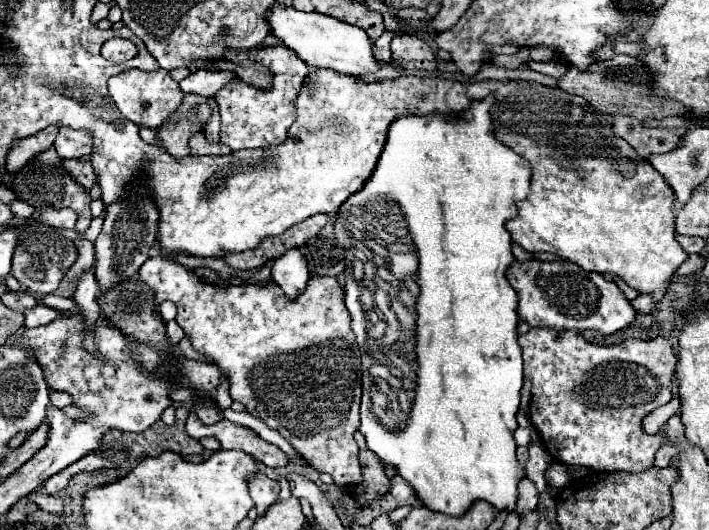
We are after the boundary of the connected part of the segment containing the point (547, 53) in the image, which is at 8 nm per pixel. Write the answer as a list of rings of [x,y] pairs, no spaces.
[[[535,46],[529,50],[529,56],[533,60],[539,60],[539,62],[545,62],[545,60],[551,60],[555,56],[555,50],[553,48],[547,48],[547,46]]]

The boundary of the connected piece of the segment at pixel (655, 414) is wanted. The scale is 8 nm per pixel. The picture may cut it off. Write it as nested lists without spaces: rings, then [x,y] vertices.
[[[675,396],[669,404],[665,404],[665,406],[661,406],[661,408],[657,408],[657,410],[653,410],[645,420],[643,420],[643,430],[647,432],[647,434],[657,434],[659,430],[661,430],[661,426],[679,410],[679,398]]]

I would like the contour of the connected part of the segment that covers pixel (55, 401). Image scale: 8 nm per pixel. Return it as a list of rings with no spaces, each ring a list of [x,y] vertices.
[[[51,391],[50,393],[51,405],[62,409],[72,403],[72,399],[66,392]]]

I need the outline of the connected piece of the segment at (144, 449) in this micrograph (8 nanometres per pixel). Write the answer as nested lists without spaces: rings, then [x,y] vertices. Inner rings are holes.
[[[177,408],[177,410],[175,410],[175,424],[173,424],[173,426],[167,426],[167,424],[163,424],[163,422],[159,420],[159,422],[155,422],[151,428],[147,428],[145,432],[139,432],[139,434],[135,434],[135,432],[123,432],[123,430],[115,430],[115,428],[109,430],[109,432],[105,432],[103,438],[101,438],[101,442],[99,442],[99,446],[97,446],[93,452],[89,452],[87,456],[79,458],[77,462],[69,464],[67,468],[63,468],[63,470],[57,472],[55,476],[51,476],[51,478],[45,482],[45,492],[47,492],[47,494],[55,494],[55,492],[63,490],[63,488],[69,484],[69,480],[71,480],[75,474],[79,474],[79,472],[95,472],[95,470],[103,470],[103,468],[121,468],[121,470],[129,470],[131,466],[137,464],[139,458],[143,458],[143,456],[159,456],[161,452],[167,452],[167,450],[177,452],[179,456],[203,454],[203,446],[201,446],[195,438],[191,438],[191,436],[185,432],[185,420],[187,420],[187,416],[189,416],[189,410],[187,410],[187,408]]]

